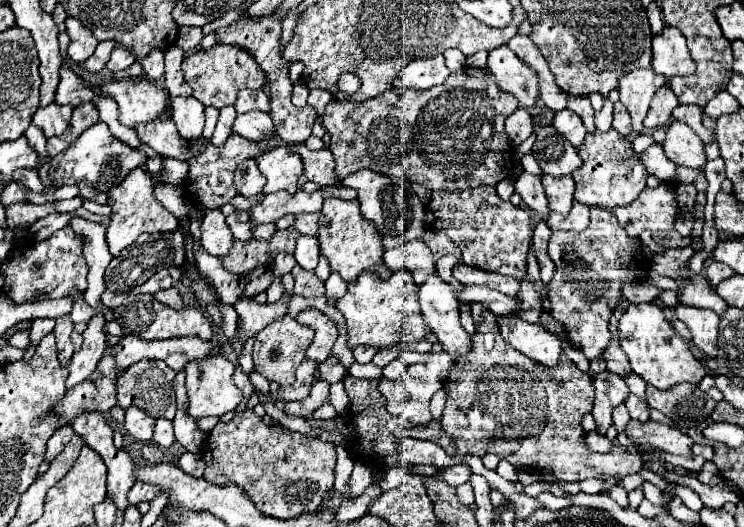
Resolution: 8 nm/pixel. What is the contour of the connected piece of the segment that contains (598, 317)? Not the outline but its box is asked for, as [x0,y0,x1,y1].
[548,208,650,362]

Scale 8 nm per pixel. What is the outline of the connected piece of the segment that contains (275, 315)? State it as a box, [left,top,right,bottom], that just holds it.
[234,292,293,340]

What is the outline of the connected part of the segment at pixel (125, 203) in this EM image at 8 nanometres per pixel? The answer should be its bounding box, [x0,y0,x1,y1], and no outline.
[106,166,180,256]

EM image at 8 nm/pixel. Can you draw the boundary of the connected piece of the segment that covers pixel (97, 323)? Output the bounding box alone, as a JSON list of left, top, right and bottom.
[66,314,106,390]

